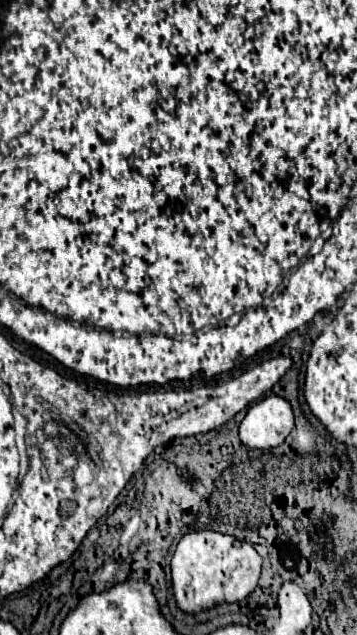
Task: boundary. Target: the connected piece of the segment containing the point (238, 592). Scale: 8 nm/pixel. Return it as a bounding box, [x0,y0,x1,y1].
[172,530,262,614]

